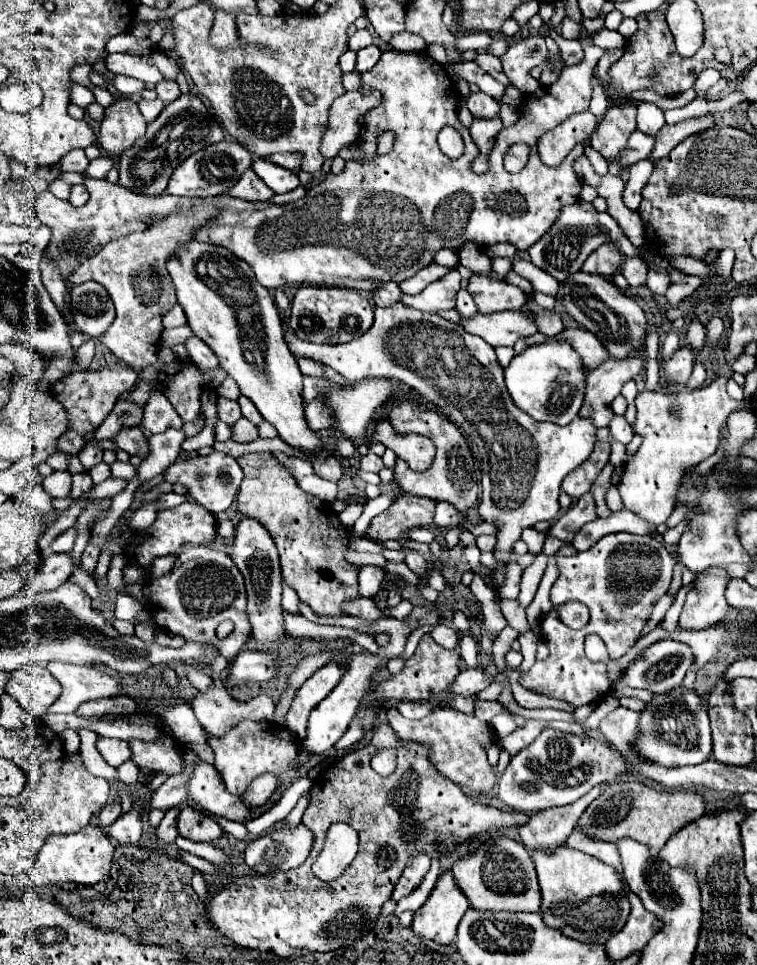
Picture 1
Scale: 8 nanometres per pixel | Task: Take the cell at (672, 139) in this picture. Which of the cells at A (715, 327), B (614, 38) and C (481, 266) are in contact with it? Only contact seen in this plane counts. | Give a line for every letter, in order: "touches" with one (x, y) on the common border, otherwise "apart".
A: apart
B: apart
C: apart

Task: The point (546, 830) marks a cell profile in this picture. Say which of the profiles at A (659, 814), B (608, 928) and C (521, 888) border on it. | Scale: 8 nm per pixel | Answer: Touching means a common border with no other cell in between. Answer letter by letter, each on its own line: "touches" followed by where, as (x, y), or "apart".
A: touches (586, 807)
B: touches (548, 850)
C: touches (525, 847)

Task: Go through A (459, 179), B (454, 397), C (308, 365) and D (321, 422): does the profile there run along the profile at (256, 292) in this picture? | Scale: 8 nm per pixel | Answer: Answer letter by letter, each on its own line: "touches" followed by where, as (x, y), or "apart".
A: touches (237, 257)
B: touches (288, 345)
C: touches (298, 366)
D: touches (307, 424)

